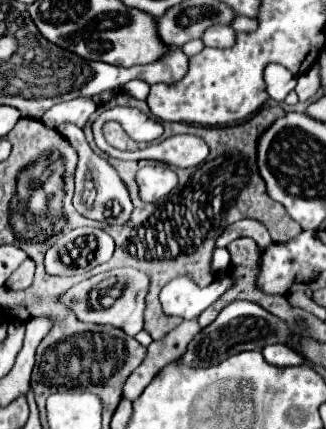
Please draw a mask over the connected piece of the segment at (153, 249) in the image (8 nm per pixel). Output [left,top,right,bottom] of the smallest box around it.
[103,106,297,340]

